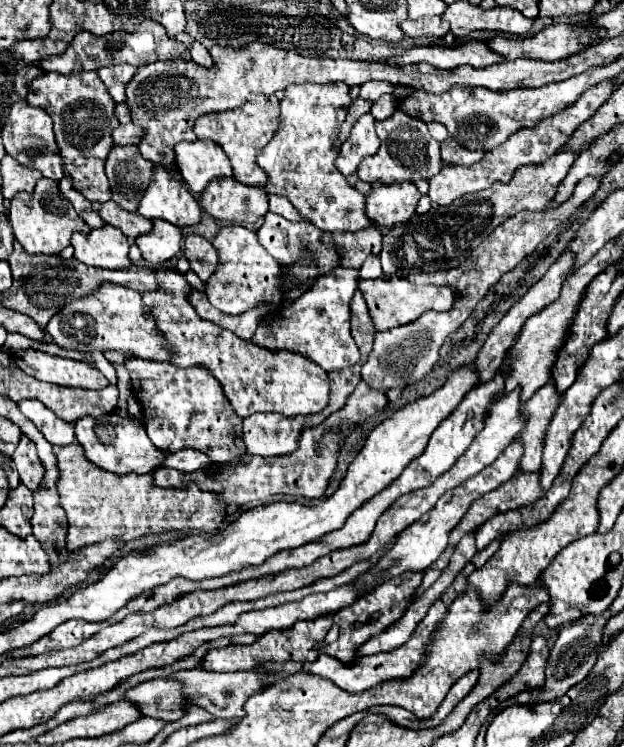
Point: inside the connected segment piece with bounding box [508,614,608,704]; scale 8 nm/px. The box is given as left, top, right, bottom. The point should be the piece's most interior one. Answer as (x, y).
(575, 652)

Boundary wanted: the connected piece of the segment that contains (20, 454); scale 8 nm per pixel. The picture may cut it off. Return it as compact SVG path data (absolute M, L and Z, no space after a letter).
M22 436L20 438L20 444L12 456L16 468L18 468L18 474L20 474L20 480L24 486L28 486L32 492L36 492L42 484L42 476L44 476L44 468L42 468L42 462L36 454L36 448L32 444L32 440L28 436Z

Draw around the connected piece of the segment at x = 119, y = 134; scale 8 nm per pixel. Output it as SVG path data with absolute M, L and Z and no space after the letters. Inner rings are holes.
M126 124L126 126L118 126L114 130L114 144L140 144L142 142L142 136L144 136L144 128L136 126L136 124Z

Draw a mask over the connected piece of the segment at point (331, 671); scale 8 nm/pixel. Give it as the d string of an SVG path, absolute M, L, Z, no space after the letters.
M460 574L460 576L456 578L456 584L452 584L452 586L442 594L442 598L440 598L438 602L434 602L434 606L428 610L428 614L426 614L426 618L422 620L422 624L418 624L414 636L410 636L410 640L408 640L402 648L396 648L394 652L386 652L386 654L362 656L362 658L358 658L358 660L354 662L354 666L346 666L346 664L342 664L340 660L334 660L332 656L320 656L318 660L314 660L314 662L310 662L310 664L304 664L304 672L322 676L322 678L326 678L326 680L332 680L336 686L340 686L342 690L352 692L352 694L370 690L370 688L374 688L374 686L378 686L378 684L382 684L382 682L388 682L388 680L410 678L410 676L414 674L414 670L424 664L428 646L430 646L430 636L438 630L438 624L444 620L450 604L464 592L464 584L462 584L462 588L460 588L460 582L462 582L462 580L466 580L464 574Z

